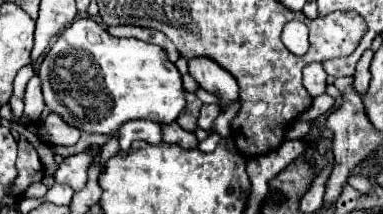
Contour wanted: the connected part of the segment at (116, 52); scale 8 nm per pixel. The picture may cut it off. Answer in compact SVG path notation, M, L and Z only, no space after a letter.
M81 17L73 21L47 51L43 63L39 65L43 81L43 97L53 113L59 113L69 125L79 127L81 131L97 133L115 133L123 123L131 119L151 119L157 123L173 123L185 111L185 89L181 73L175 63L171 63L161 51L161 47L139 41L139 39L117 39L111 37L99 23L91 17Z

